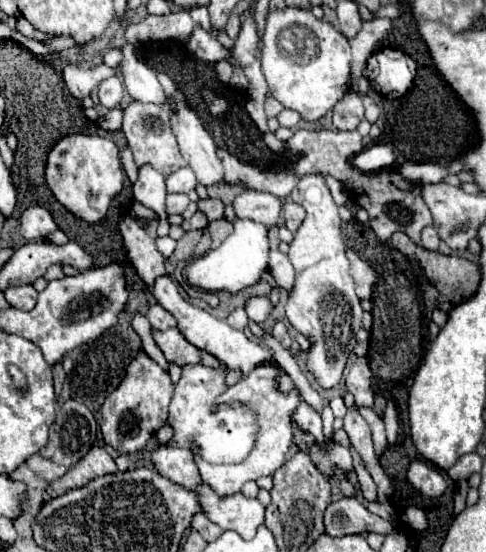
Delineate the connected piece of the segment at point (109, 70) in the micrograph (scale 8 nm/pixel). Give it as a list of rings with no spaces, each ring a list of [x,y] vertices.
[[[62,63],[62,75],[64,75],[64,83],[68,85],[70,93],[76,99],[84,99],[88,97],[102,79],[116,75],[118,71],[114,67],[108,65],[100,65],[100,67],[82,67],[76,63]]]

